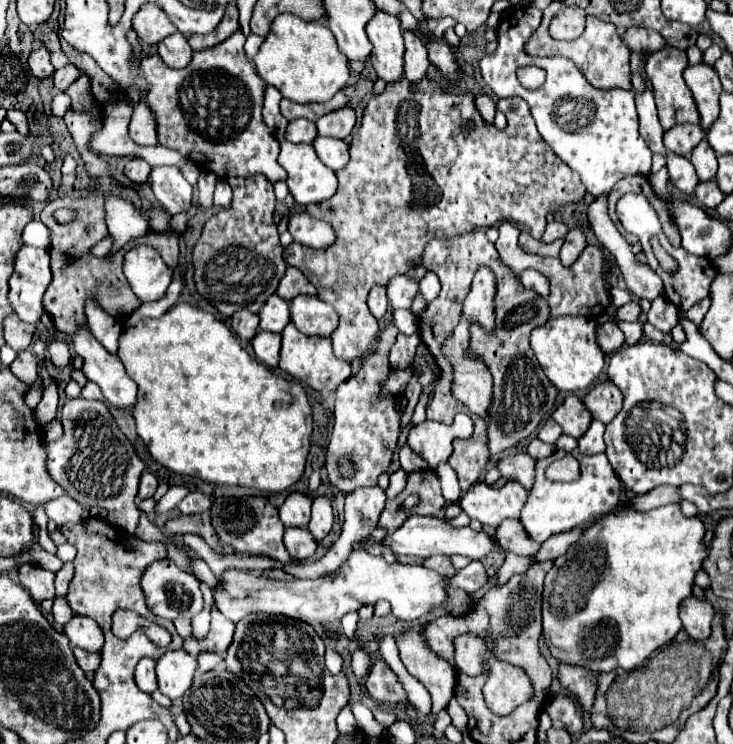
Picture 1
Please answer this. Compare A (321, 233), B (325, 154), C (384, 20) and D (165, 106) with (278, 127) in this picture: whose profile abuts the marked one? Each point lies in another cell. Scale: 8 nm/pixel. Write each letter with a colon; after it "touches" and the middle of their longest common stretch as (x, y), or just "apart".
A: apart
B: apart
C: apart
D: touches (262, 116)

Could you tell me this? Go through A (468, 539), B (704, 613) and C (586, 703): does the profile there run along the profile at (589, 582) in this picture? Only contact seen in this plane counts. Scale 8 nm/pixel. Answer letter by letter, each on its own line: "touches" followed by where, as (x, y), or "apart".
A: apart
B: touches (678, 610)
C: touches (579, 666)

